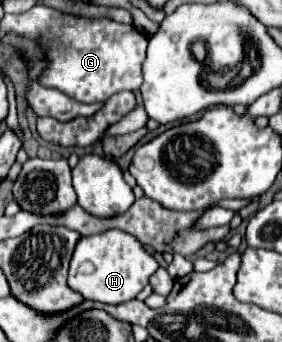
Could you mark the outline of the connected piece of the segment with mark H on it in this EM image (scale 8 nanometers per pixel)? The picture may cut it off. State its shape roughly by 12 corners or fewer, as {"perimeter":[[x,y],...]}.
{"perimeter":[[122,230],[80,238],[68,284],[134,300],[158,262]]}

